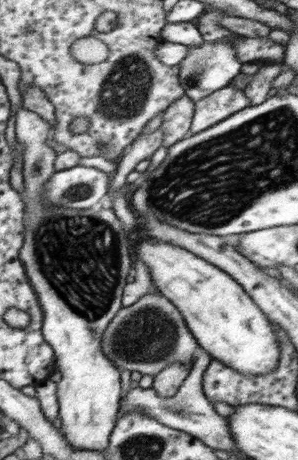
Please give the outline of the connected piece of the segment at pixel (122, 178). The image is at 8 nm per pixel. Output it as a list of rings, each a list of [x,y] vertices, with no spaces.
[[[159,129],[141,134],[117,161],[114,182],[110,183],[110,189],[120,189],[128,185],[127,175],[133,173],[141,161],[150,159],[151,154],[162,144],[163,135]]]

